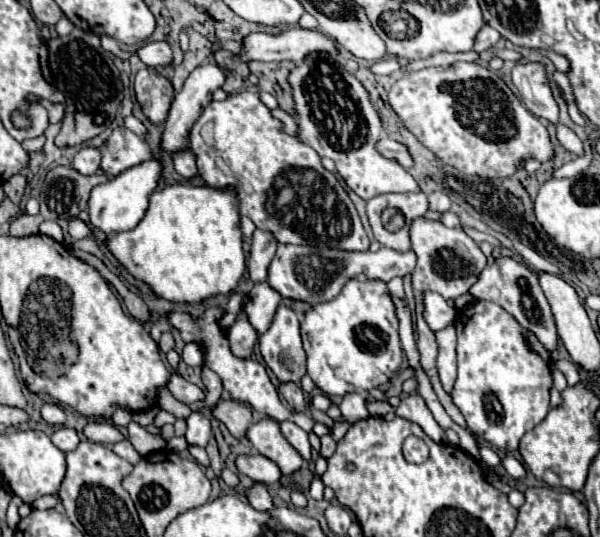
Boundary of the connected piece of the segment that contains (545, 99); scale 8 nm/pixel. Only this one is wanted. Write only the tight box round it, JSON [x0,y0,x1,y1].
[512,62,558,118]

